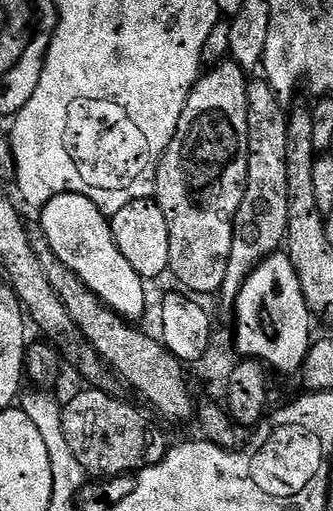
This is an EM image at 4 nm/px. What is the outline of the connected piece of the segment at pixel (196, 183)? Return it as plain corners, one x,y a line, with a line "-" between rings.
226,61
217,67
208,68
198,78
197,84
191,89
187,101
183,105
183,113
179,117
179,125
175,129
175,137
171,145
163,153
161,164
157,167
156,200
163,209
163,217
167,217
167,233
171,233
171,257
169,258
168,274
174,275
182,283
186,292
218,294
223,285
223,277
227,277
227,257
231,257
231,241
235,217
239,213
239,205
243,205
243,193
247,189
247,161
249,160
249,134
247,133
247,89
249,79
247,72
238,63

